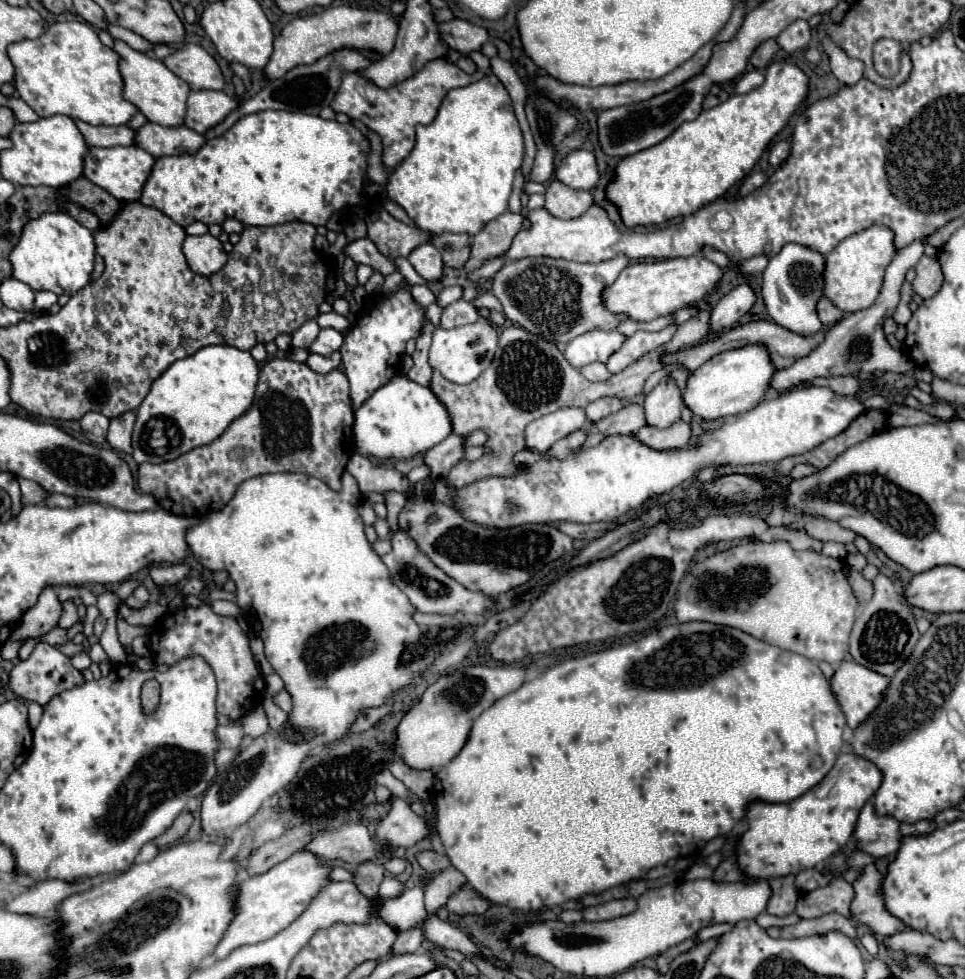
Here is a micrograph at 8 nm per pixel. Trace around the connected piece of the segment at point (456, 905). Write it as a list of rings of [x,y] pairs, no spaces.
[[[461,886],[451,896],[451,912],[457,916],[473,916],[473,914],[485,914],[493,904],[487,898],[481,898],[471,886]]]

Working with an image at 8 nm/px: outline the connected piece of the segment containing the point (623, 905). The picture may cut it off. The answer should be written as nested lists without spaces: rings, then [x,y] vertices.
[[[623,898],[623,900],[611,900],[599,906],[589,906],[583,910],[585,920],[595,922],[595,920],[611,920],[611,918],[619,918],[625,914],[631,914],[637,908],[637,900],[635,898]]]

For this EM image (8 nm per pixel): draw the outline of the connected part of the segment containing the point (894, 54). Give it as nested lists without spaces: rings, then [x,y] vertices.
[[[881,38],[873,46],[873,64],[877,74],[881,76],[895,76],[899,72],[899,56],[901,44],[897,40]]]

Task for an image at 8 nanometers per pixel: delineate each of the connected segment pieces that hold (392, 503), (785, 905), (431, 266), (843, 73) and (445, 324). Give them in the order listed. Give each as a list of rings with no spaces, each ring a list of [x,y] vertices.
[[[389,492],[387,494],[387,510],[389,510],[389,514],[387,514],[387,520],[389,520],[389,526],[391,528],[397,528],[397,516],[399,516],[399,512],[401,512],[401,508],[405,506],[405,502],[407,502],[407,498],[405,498],[405,494],[399,494],[399,492]]]
[[[779,876],[779,878],[771,878],[769,884],[773,888],[773,896],[769,900],[767,912],[773,916],[789,916],[791,912],[795,912],[795,902],[799,900],[799,892],[793,886],[795,876]]]
[[[421,244],[409,254],[409,262],[421,278],[427,282],[437,282],[443,276],[443,256],[433,244]]]
[[[827,36],[819,38],[825,54],[829,56],[829,64],[831,64],[831,72],[835,74],[835,78],[845,84],[857,84],[863,78],[863,62],[861,60],[853,60],[849,58],[841,48],[837,48]]]
[[[457,300],[455,304],[449,304],[445,310],[443,310],[443,316],[441,316],[441,328],[455,328],[455,326],[463,326],[463,324],[471,324],[479,318],[479,312],[477,308],[467,302],[467,300]]]

